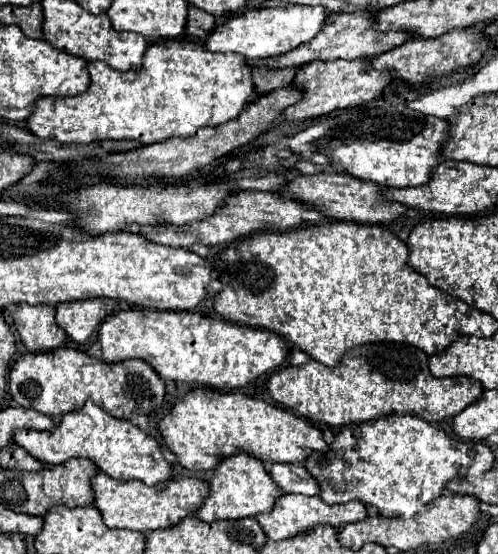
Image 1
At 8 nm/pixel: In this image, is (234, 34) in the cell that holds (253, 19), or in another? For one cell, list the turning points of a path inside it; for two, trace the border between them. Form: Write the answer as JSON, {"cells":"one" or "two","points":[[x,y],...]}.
{"cells":"one","points":[[249,38]]}

